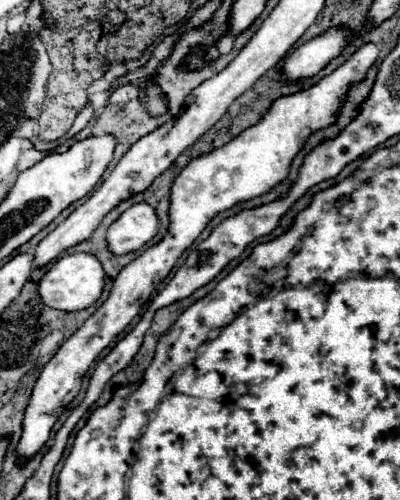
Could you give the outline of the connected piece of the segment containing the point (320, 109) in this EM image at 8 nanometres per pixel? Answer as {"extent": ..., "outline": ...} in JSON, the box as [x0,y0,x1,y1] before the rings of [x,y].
{"extent":[16,44,380,466],"outline":[[[364,44],[356,54],[352,54],[352,58],[344,66],[340,66],[340,70],[334,70],[316,86],[302,90],[300,94],[278,98],[256,126],[244,130],[230,144],[192,160],[180,172],[172,186],[170,228],[164,240],[142,252],[118,274],[108,300],[92,314],[92,318],[88,318],[88,322],[84,322],[80,330],[72,334],[72,338],[68,338],[58,348],[54,358],[42,368],[34,384],[28,408],[24,412],[22,436],[16,446],[18,466],[24,466],[46,444],[58,416],[80,392],[82,378],[86,376],[88,368],[94,364],[98,354],[108,348],[120,332],[124,332],[124,328],[134,320],[134,316],[138,316],[142,304],[150,298],[158,280],[162,282],[170,274],[180,254],[202,234],[202,230],[214,216],[240,202],[268,194],[276,184],[288,178],[290,164],[306,144],[308,136],[316,130],[332,126],[338,120],[340,108],[346,102],[350,86],[366,78],[366,72],[378,60],[378,52],[380,50],[376,44]]]}

